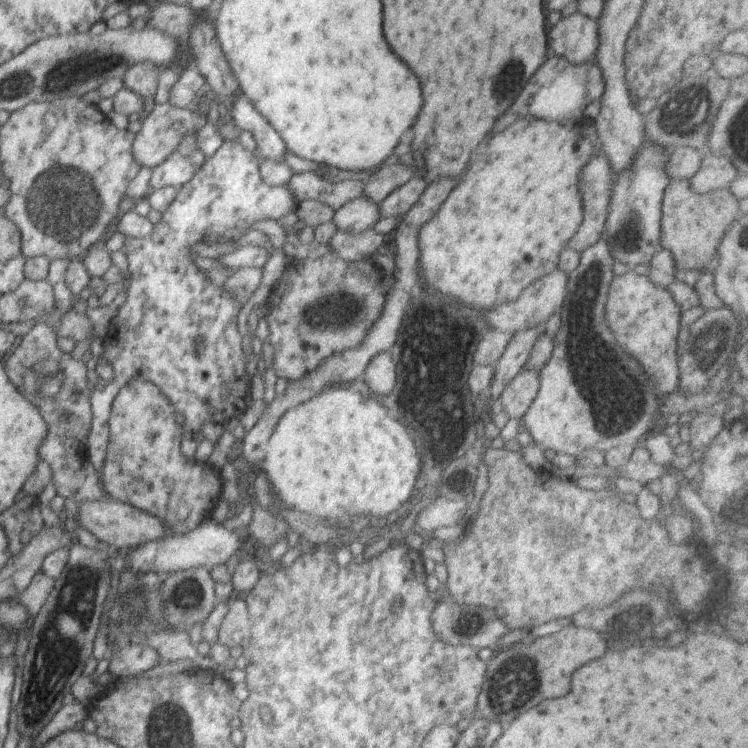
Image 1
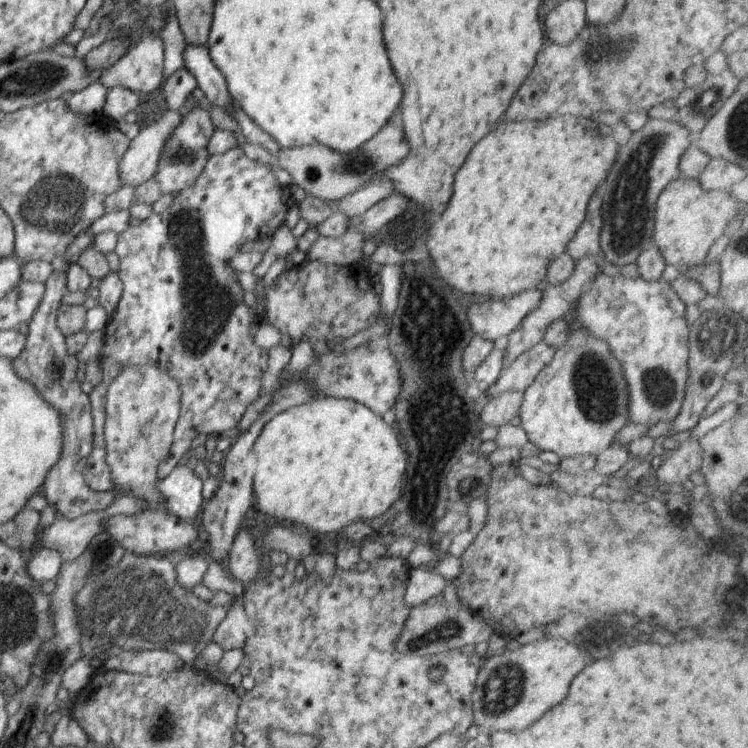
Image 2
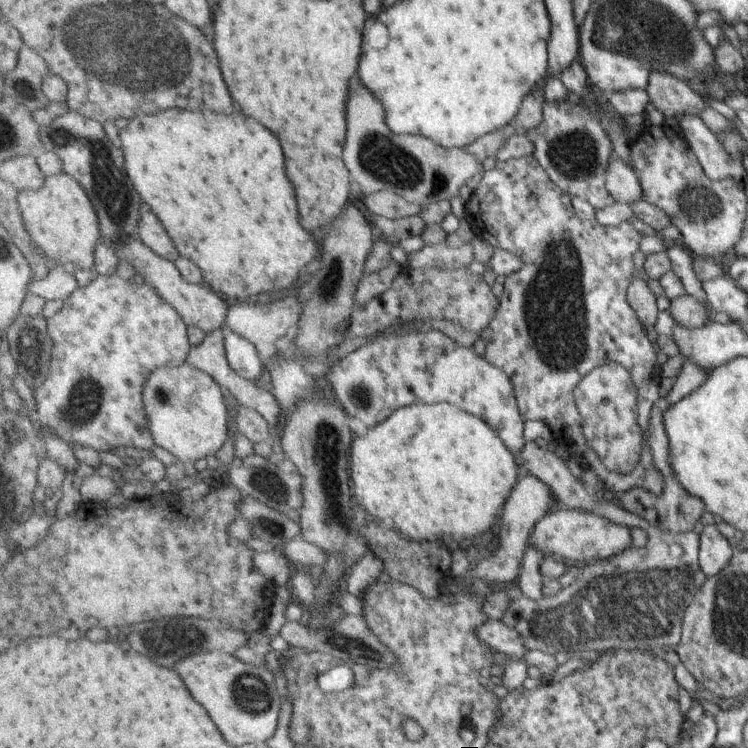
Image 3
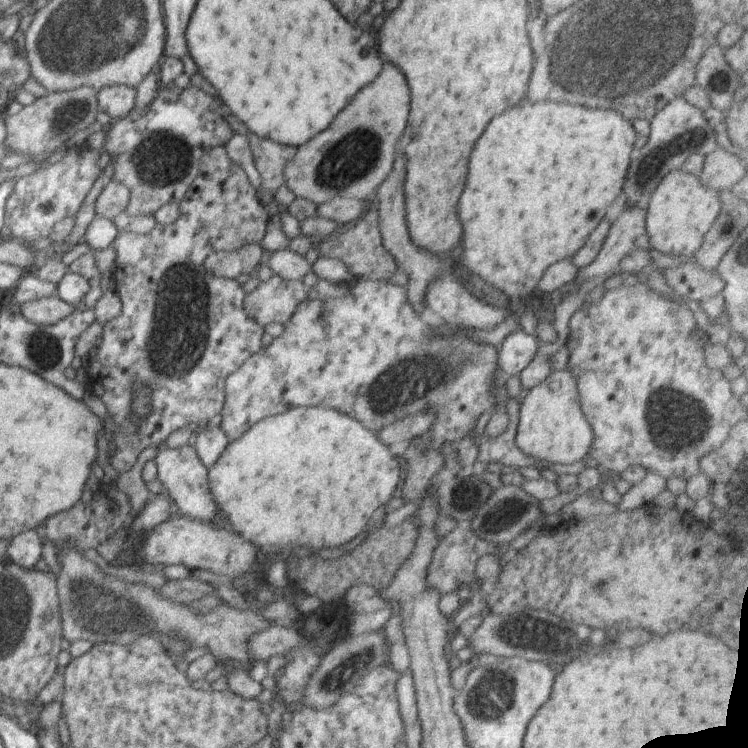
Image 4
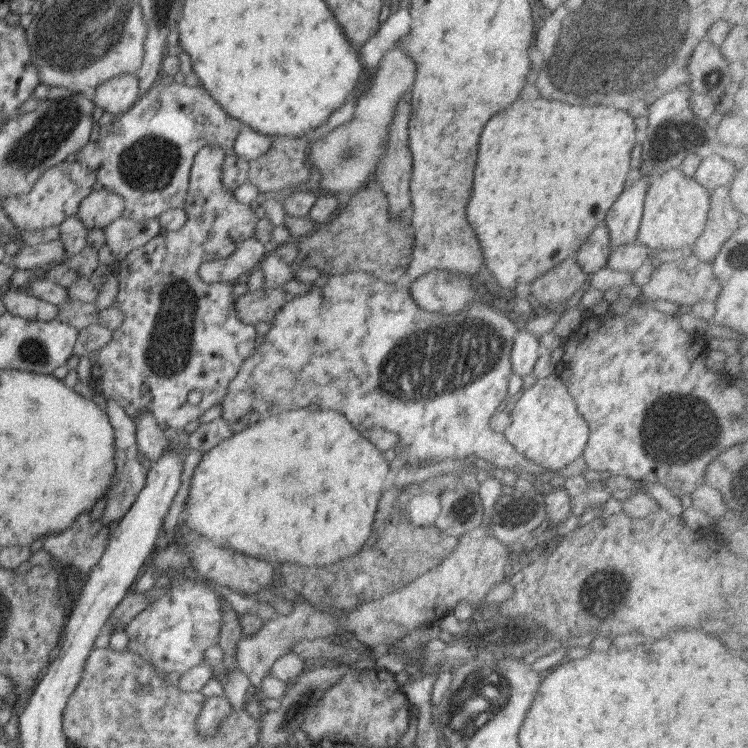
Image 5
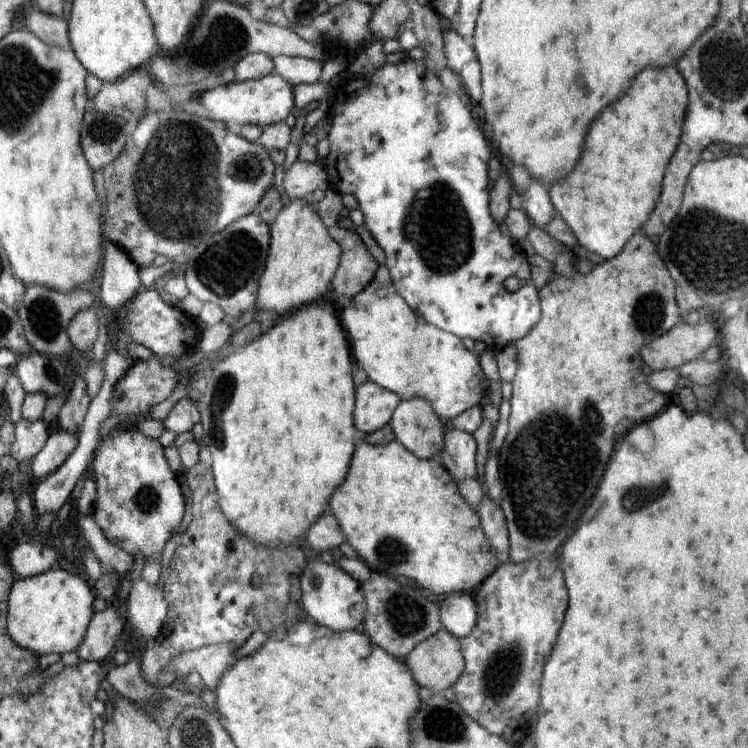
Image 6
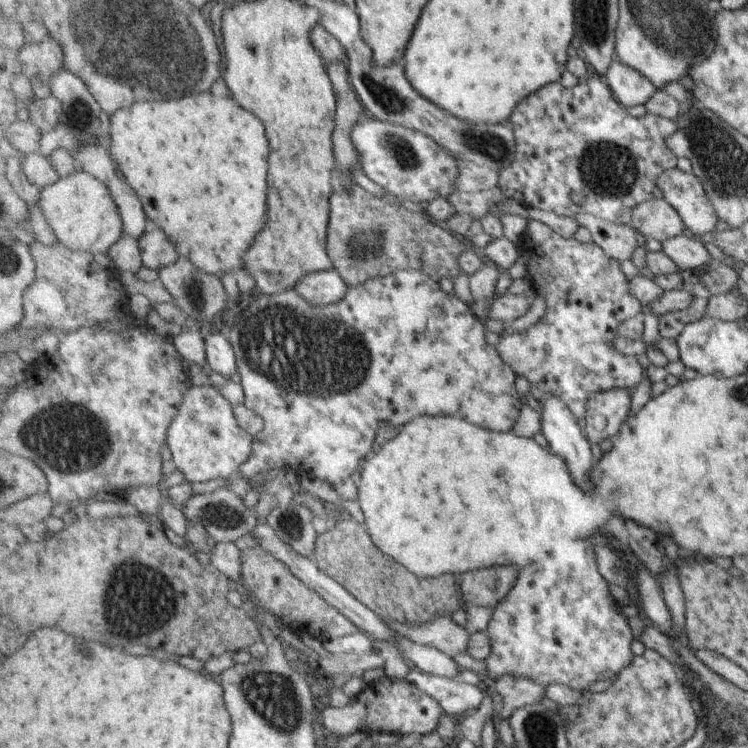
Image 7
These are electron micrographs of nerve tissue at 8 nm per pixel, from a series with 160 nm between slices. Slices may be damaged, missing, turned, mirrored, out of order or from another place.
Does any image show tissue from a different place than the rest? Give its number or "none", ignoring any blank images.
6

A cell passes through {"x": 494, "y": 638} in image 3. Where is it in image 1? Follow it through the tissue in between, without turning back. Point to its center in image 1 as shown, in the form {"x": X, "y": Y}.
{"x": 237, "y": 625}

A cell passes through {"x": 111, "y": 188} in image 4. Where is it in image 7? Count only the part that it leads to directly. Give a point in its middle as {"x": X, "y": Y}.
{"x": 655, "y": 219}

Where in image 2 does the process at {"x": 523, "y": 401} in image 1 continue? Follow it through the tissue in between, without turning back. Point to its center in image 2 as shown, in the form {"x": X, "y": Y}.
{"x": 500, "y": 410}

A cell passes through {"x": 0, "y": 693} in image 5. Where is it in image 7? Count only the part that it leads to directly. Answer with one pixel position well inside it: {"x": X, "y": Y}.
{"x": 717, "y": 663}

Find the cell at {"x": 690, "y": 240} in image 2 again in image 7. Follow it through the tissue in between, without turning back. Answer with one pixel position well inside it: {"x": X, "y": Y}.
{"x": 82, "y": 215}

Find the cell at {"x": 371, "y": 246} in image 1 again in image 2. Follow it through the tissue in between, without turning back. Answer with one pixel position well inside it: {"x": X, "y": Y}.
{"x": 347, "y": 249}

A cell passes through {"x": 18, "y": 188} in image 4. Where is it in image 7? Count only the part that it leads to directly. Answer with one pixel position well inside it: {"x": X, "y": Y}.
{"x": 680, "y": 190}

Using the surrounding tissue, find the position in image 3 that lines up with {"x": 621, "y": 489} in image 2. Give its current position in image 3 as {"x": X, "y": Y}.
{"x": 126, "y": 489}

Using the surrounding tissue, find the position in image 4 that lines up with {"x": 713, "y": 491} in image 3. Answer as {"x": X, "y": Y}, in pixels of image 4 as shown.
{"x": 34, "y": 491}

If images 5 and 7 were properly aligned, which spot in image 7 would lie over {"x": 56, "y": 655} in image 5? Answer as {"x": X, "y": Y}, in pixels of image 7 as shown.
{"x": 691, "y": 655}

